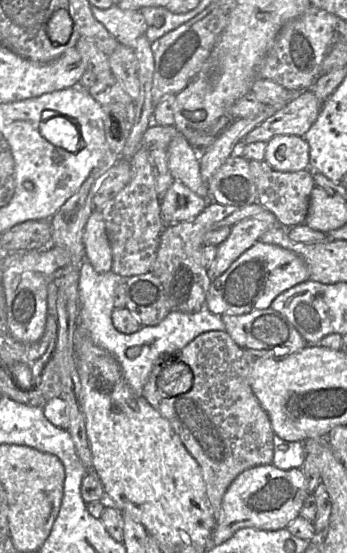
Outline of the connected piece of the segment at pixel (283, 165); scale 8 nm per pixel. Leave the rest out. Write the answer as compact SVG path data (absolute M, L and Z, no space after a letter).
M274 136L266 143L264 160L281 172L309 169L309 144L303 136Z

